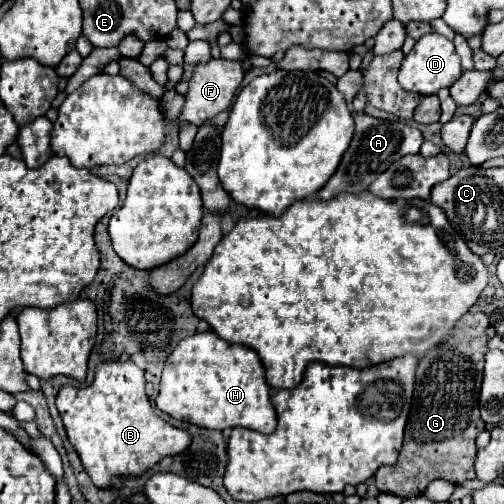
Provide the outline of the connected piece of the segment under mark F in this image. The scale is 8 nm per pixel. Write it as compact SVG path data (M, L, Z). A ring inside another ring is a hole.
M210 58L208 62L198 64L194 68L192 78L190 78L190 88L188 88L188 94L186 94L186 104L182 108L180 118L176 120L176 126L180 126L180 122L184 122L184 120L190 122L190 124L194 124L194 126L200 126L202 122L214 118L216 114L220 114L222 110L226 110L232 104L236 90L240 88L244 74L246 74L246 70L244 70L242 60Z

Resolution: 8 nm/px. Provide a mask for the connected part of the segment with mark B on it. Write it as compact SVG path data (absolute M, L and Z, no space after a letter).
M132 360L100 362L94 382L86 388L64 386L56 396L66 434L88 476L98 488L108 488L112 476L138 476L160 458L180 454L190 444L186 430L174 428L152 410L144 392L144 370Z

